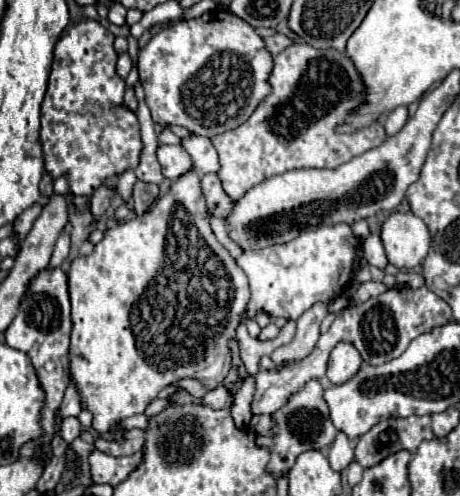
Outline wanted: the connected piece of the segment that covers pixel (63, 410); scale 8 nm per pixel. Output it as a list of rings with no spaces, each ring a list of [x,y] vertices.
[[[70,383],[64,395],[64,401],[60,405],[60,419],[68,419],[68,417],[78,417],[80,415],[80,395],[76,391],[76,387]]]

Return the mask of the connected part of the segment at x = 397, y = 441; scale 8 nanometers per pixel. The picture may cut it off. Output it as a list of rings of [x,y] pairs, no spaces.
[[[428,415],[384,419],[358,439],[354,449],[354,461],[362,469],[370,469],[372,465],[378,465],[384,457],[390,457],[392,453],[416,453],[420,441],[430,441],[434,437],[430,423],[432,419]]]

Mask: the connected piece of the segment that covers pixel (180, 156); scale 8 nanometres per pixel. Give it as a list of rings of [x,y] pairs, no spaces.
[[[160,145],[158,161],[162,165],[162,175],[172,181],[188,173],[188,169],[192,169],[192,159],[188,157],[188,153],[184,153],[184,147],[180,145]]]

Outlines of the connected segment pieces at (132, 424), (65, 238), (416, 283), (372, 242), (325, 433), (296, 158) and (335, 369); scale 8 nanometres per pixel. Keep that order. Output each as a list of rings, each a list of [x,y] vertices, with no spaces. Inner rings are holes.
[[[136,415],[136,417],[130,417],[122,423],[124,429],[146,429],[148,427],[148,417],[146,415]]]
[[[64,231],[58,241],[56,241],[56,247],[54,247],[54,253],[52,253],[52,259],[50,259],[50,267],[58,267],[62,265],[62,261],[68,257],[70,253],[70,235]]]
[[[398,273],[396,279],[408,287],[422,287],[424,285],[424,277],[418,273]]]
[[[382,221],[378,223],[376,233],[372,233],[366,241],[364,241],[364,257],[370,265],[378,267],[378,269],[386,269],[388,265],[388,257],[384,253],[384,245],[380,241],[380,229],[382,229]]]
[[[312,379],[304,385],[304,389],[296,391],[286,405],[282,405],[274,415],[274,435],[266,437],[256,433],[254,441],[256,447],[266,447],[270,451],[272,463],[268,463],[268,473],[274,475],[274,479],[288,475],[288,469],[292,469],[296,457],[304,451],[312,451],[312,449],[320,449],[322,453],[326,453],[332,447],[332,441],[336,439],[338,429],[332,425],[332,419],[328,417],[328,405],[324,401],[324,383],[320,379]]]
[[[294,43],[274,57],[270,85],[272,95],[258,105],[246,123],[212,137],[212,145],[220,155],[218,177],[234,201],[268,177],[294,169],[336,169],[336,165],[384,143],[384,127],[380,121],[372,121],[354,133],[336,131],[348,115],[358,111],[366,97],[364,79],[346,53]]]
[[[338,343],[330,353],[326,377],[330,379],[332,385],[342,385],[344,381],[348,381],[348,377],[354,377],[360,371],[360,365],[362,359],[354,345]]]

